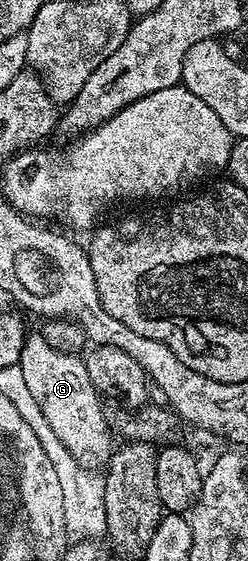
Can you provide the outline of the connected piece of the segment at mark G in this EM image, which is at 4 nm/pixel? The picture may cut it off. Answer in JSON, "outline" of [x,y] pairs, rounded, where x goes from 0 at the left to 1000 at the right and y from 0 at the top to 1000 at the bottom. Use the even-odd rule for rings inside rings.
{"outline":[[[117,595],[85,626],[81,652],[129,708],[153,711],[238,788],[347,834],[391,838],[403,827],[407,832],[435,829],[464,804],[464,772],[440,761],[427,722],[351,668],[339,640],[323,633],[242,629],[198,617],[165,595]]]}

